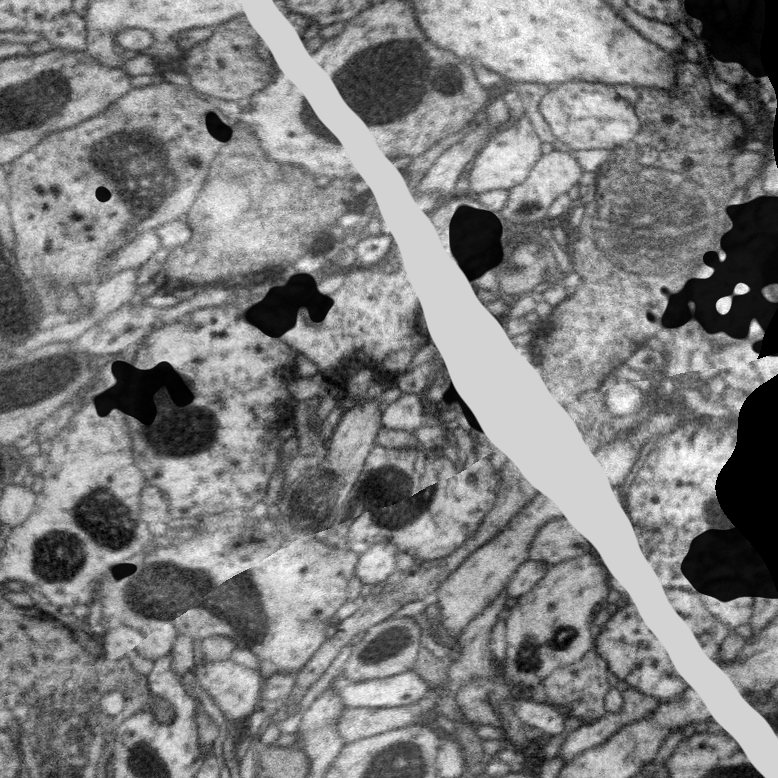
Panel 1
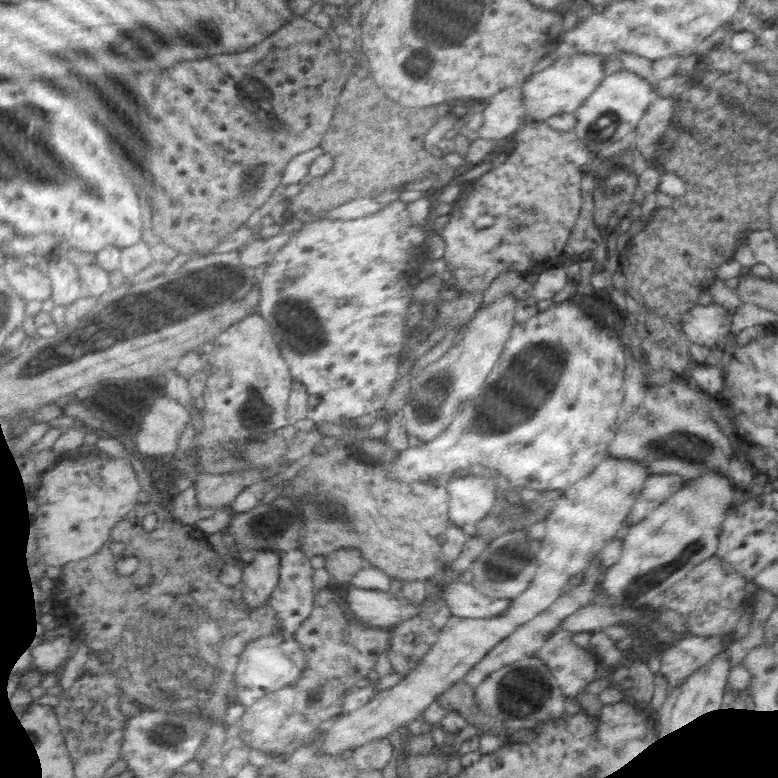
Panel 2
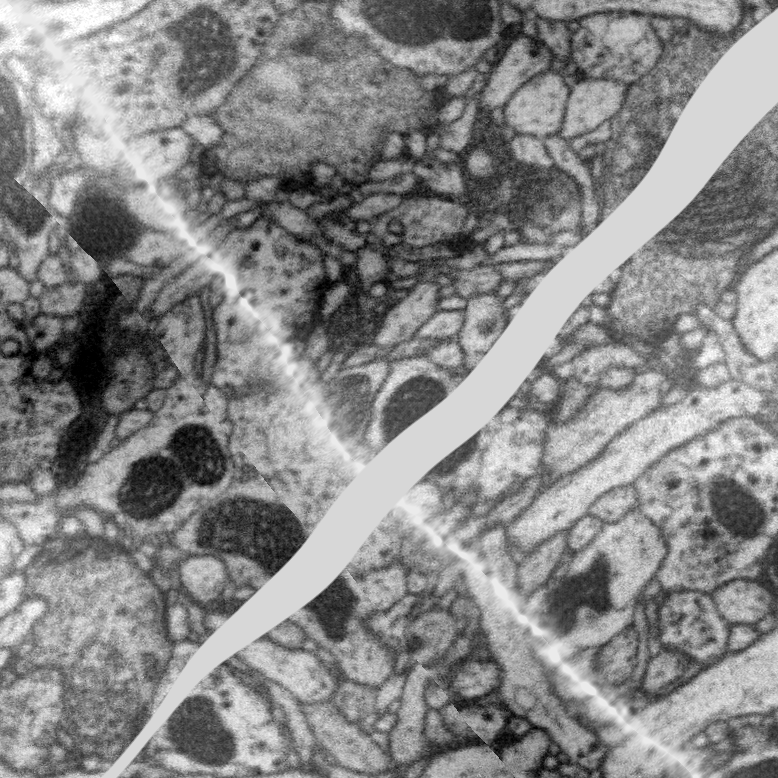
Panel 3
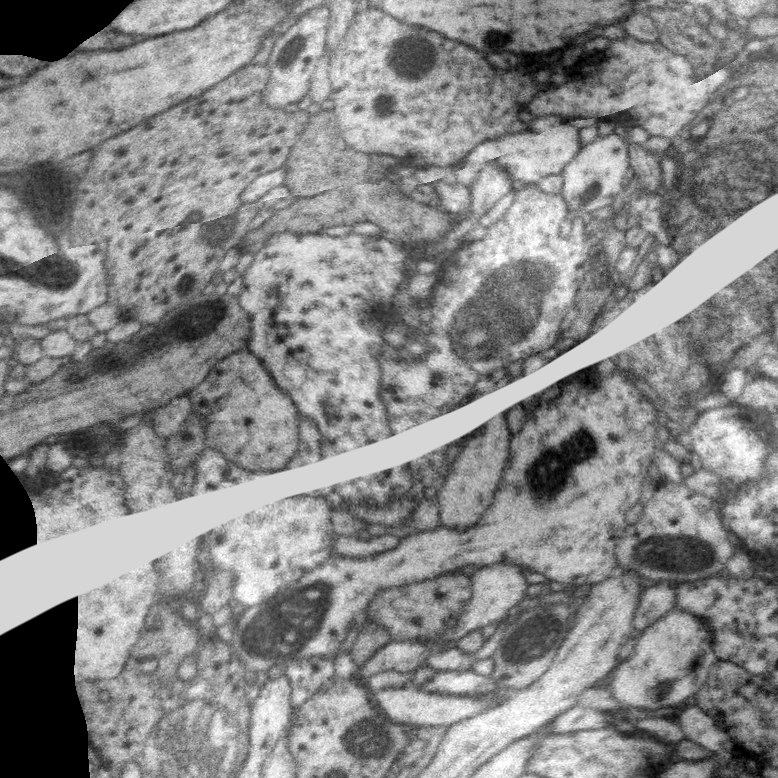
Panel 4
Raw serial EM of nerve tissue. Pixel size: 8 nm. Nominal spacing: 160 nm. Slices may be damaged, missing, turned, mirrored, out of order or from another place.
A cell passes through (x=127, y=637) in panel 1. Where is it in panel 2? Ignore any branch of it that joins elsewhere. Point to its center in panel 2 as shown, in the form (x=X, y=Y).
(x=260, y=578)

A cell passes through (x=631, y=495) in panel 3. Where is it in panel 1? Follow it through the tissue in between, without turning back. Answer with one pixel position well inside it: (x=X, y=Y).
(x=563, y=540)

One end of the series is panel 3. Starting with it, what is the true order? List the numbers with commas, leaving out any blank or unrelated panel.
3, 1, 2, 4

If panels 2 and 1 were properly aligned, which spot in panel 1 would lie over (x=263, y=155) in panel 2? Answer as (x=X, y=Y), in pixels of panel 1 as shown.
(x=125, y=221)

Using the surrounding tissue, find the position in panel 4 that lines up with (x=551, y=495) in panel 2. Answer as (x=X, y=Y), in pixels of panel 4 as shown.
(x=577, y=582)

